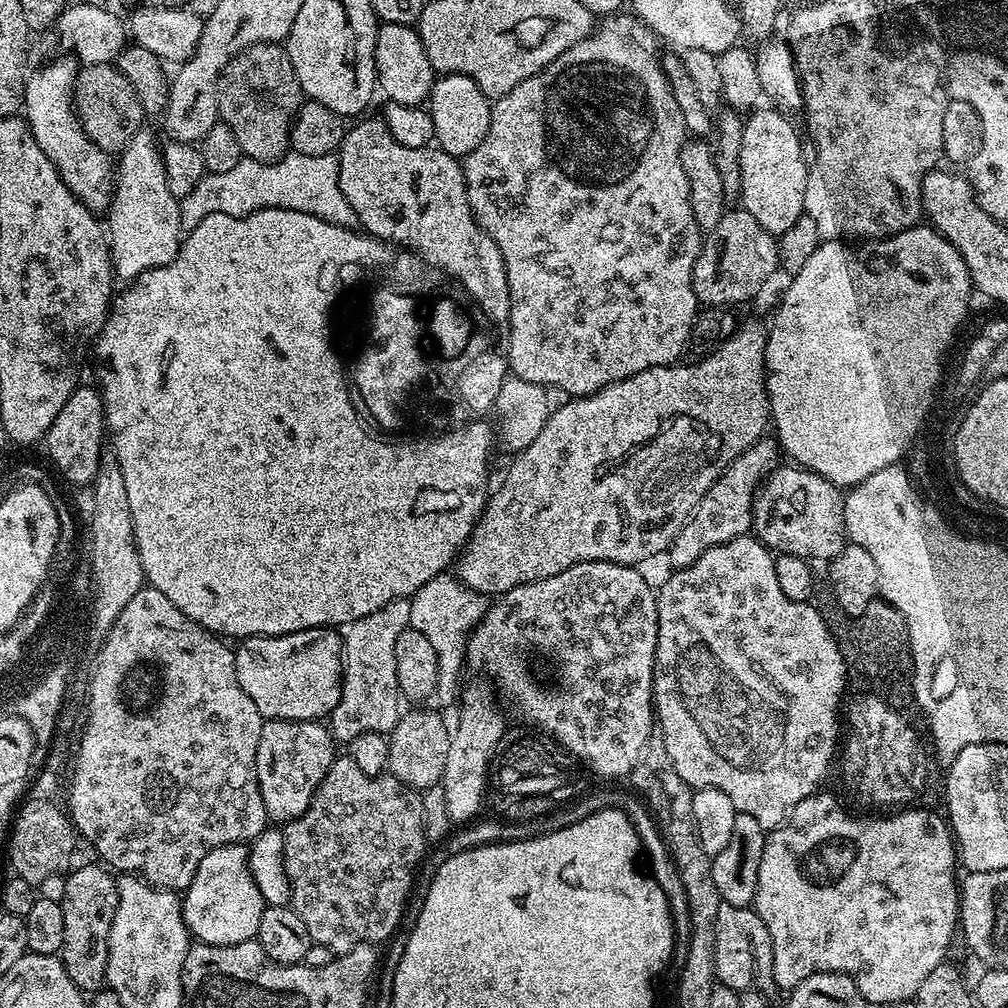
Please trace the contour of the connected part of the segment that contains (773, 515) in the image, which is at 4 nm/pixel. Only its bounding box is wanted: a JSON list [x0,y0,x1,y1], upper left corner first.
[752,466,846,562]

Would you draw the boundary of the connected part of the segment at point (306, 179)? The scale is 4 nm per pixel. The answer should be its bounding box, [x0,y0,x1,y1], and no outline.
[180,151,356,230]

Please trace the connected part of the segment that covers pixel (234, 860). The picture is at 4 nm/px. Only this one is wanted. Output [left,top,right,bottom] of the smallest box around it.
[182,844,266,946]

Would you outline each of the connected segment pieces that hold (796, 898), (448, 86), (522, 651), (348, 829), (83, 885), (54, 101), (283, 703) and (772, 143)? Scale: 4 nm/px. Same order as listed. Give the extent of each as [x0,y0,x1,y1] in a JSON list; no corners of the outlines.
[[754,790,960,1006],[426,74,492,158],[467,560,658,778],[283,754,426,954],[58,863,118,994],[22,55,114,214],[235,627,341,721],[739,107,808,237]]

